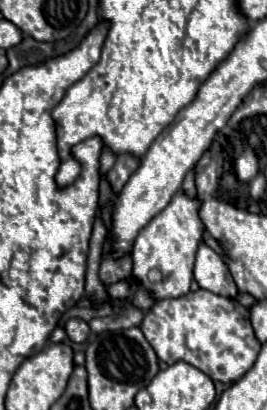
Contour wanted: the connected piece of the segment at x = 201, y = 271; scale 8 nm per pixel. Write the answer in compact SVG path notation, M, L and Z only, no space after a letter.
M204 242L200 244L196 252L196 264L194 264L194 280L200 284L200 288L214 292L218 296L236 298L238 288L230 276L230 270L226 268L220 254L216 254L212 248L208 248Z

